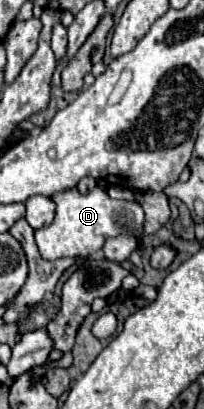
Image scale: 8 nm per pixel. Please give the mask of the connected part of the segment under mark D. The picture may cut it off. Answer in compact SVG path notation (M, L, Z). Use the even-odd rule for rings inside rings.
M76 188L60 192L60 210L56 210L56 218L50 226L36 230L36 244L40 256L46 260L58 260L66 256L88 256L102 248L102 244L120 234L132 234L136 228L142 226L144 210L136 202L114 200L102 188L94 188L88 194L80 194Z

